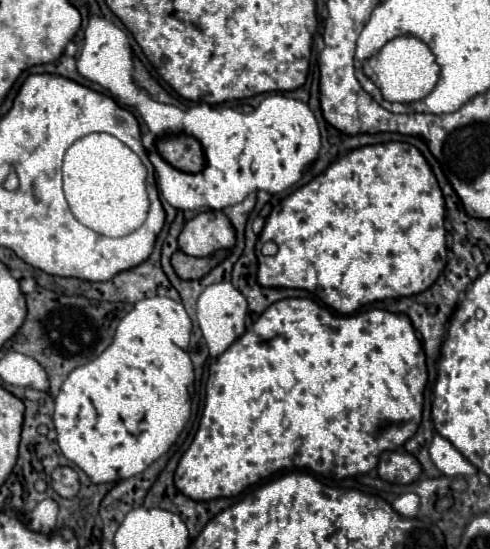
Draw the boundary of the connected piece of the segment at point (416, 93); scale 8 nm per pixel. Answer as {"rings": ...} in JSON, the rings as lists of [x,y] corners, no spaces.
{"rings":[[[393,38],[377,56],[369,60],[369,78],[379,86],[383,96],[391,102],[413,102],[433,90],[439,78],[433,52],[419,38]]]}

